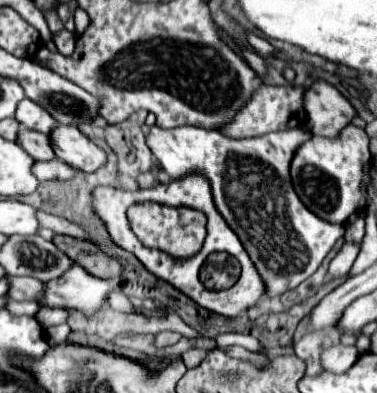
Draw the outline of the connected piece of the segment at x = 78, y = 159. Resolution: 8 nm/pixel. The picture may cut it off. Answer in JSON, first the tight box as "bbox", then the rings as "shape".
{"bbox":[51,125,107,173],"shape":[[[59,125],[55,133],[51,133],[51,143],[55,145],[55,153],[59,153],[61,161],[85,173],[93,173],[107,163],[107,153],[77,127]]]}

